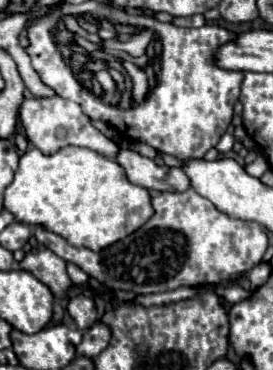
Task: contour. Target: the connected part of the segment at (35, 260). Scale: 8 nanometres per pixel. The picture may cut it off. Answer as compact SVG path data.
M48 248L38 250L36 254L26 254L26 258L20 262L20 266L24 270L32 272L46 286L50 286L50 290L54 292L56 298L62 298L72 288L72 282L66 274L66 262Z

